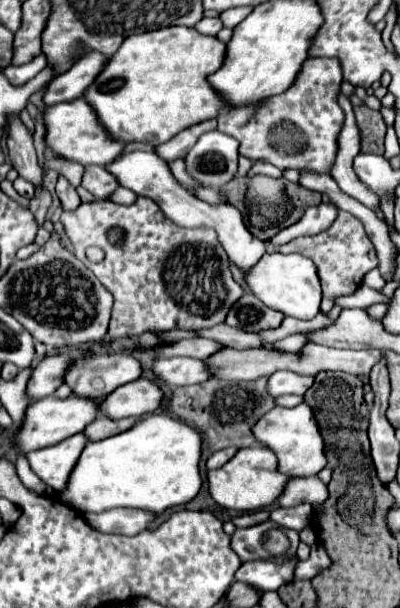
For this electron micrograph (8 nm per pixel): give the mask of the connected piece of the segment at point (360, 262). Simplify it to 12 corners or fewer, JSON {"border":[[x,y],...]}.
{"border":[[353,214],[329,230],[267,252],[299,252],[315,262],[323,314],[353,294],[379,266]]}

